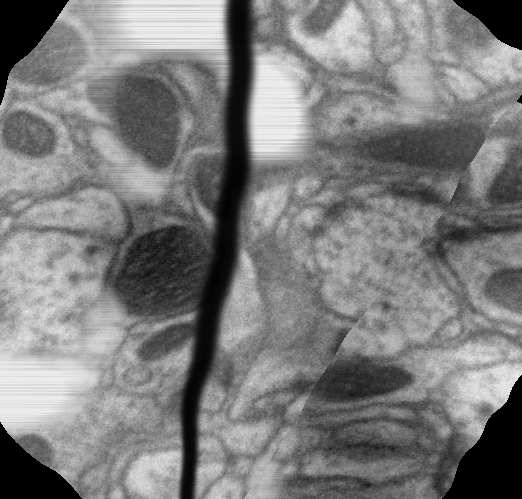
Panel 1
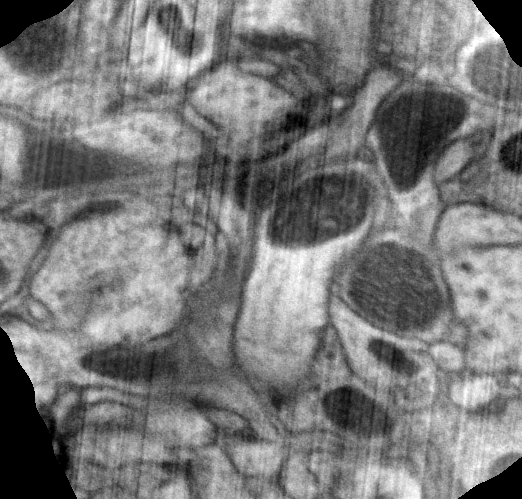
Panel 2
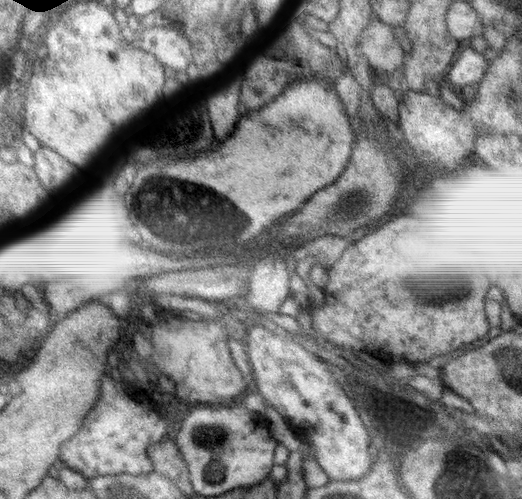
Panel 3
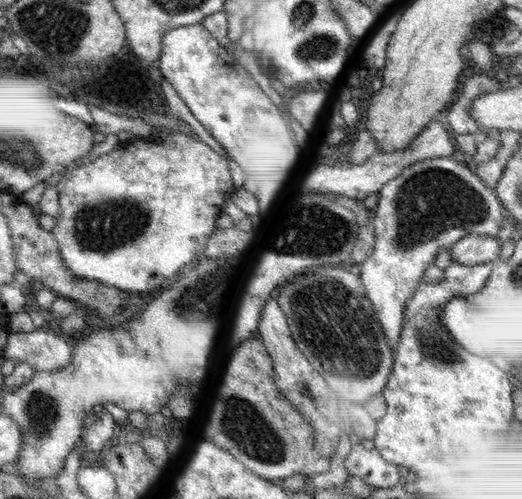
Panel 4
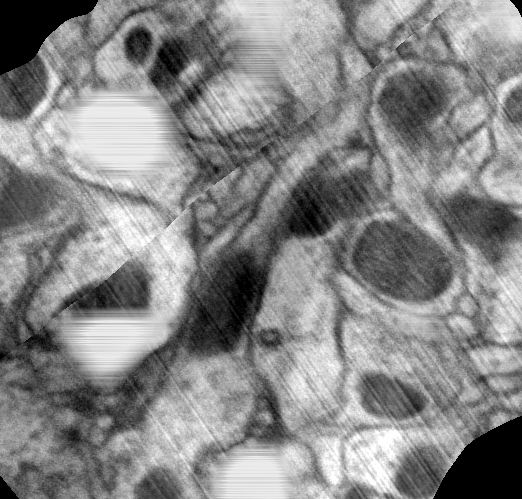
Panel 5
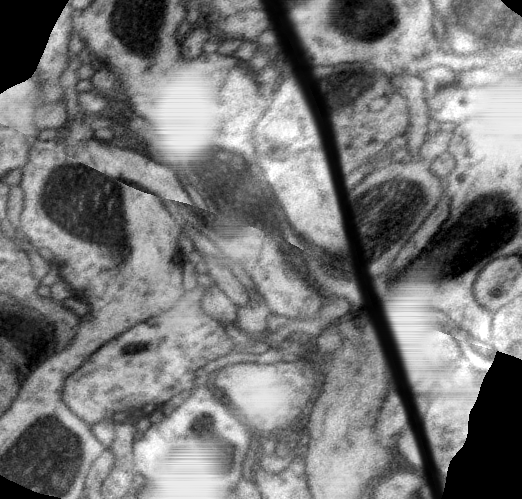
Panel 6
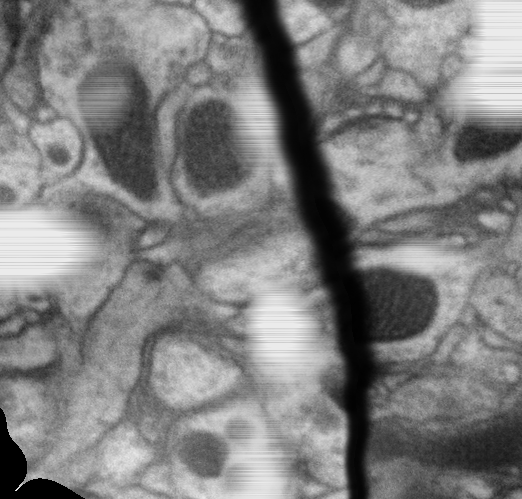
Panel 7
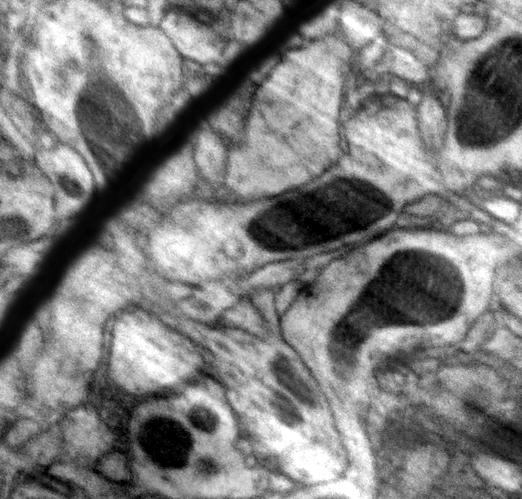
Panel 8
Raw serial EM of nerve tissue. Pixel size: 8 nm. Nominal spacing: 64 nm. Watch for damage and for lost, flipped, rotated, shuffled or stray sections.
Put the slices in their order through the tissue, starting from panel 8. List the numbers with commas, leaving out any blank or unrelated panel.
8, 7, 6, 5, 4, 3, 2, 1

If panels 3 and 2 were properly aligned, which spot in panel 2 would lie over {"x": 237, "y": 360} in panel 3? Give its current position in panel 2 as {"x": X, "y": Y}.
{"x": 210, "y": 123}

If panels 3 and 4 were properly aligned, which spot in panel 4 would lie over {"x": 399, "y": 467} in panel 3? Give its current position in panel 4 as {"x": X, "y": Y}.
{"x": 125, "y": 38}

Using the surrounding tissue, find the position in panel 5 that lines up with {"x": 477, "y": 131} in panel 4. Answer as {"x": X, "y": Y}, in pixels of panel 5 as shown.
{"x": 384, "y": 39}

